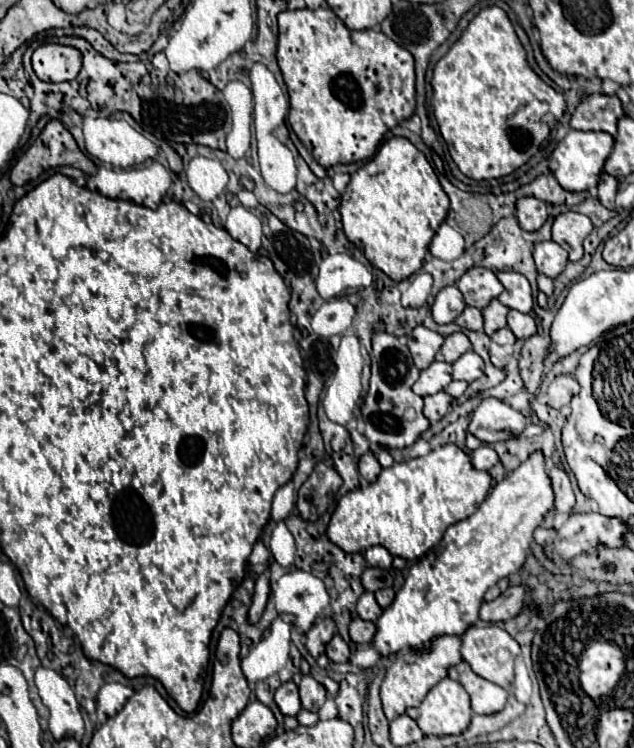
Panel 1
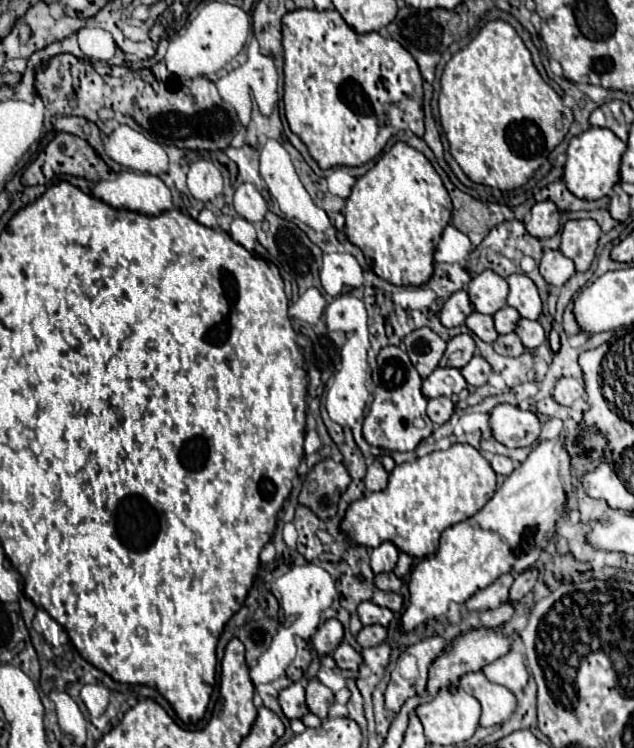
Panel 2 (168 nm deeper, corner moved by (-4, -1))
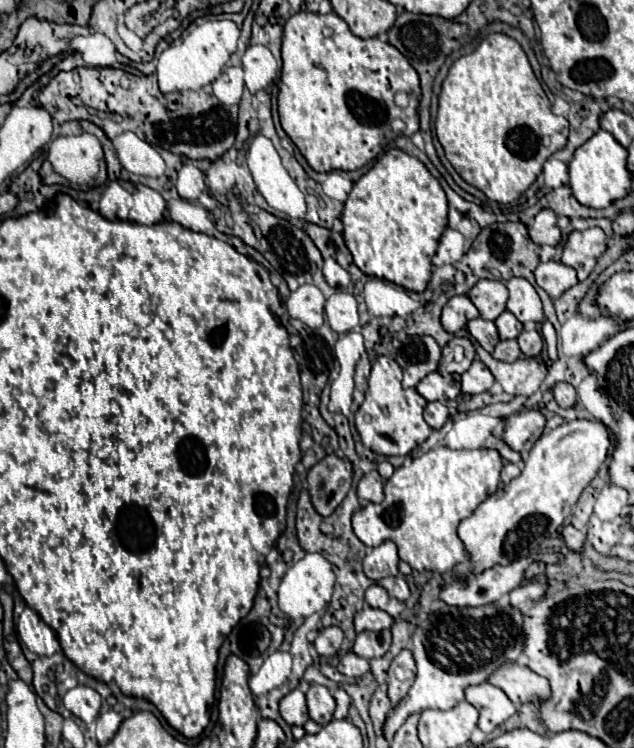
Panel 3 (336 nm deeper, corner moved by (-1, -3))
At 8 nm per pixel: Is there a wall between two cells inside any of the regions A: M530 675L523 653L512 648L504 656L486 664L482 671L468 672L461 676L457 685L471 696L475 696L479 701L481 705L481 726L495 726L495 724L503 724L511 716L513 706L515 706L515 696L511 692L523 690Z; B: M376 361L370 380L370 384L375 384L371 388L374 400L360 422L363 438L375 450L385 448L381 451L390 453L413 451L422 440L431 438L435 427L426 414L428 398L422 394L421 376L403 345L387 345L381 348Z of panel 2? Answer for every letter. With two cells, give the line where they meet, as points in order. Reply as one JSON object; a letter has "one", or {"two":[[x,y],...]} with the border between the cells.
{"A":{"two":[[482,671],[491,681],[499,683],[511,691]]},"B":"one"}

